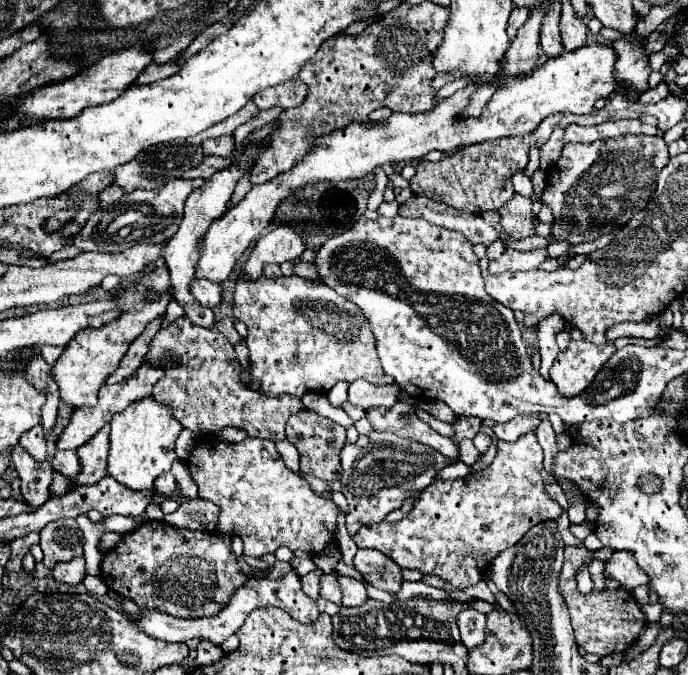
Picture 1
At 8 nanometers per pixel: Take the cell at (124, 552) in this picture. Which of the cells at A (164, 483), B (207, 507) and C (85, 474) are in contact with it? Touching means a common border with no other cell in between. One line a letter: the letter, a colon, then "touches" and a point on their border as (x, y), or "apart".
A: apart
B: touches (196, 529)
C: apart

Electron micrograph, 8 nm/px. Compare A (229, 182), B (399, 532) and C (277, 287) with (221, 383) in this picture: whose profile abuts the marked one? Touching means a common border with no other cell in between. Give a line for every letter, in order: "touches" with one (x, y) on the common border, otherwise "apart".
A: touches (196, 324)
B: apart
C: touches (279, 395)

